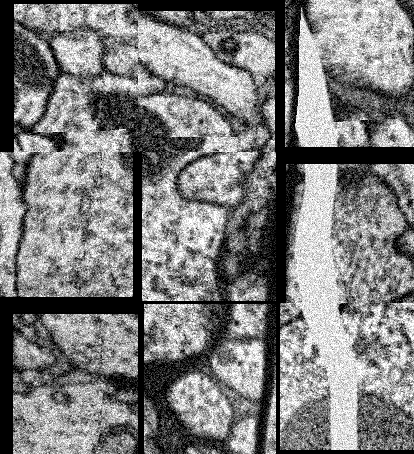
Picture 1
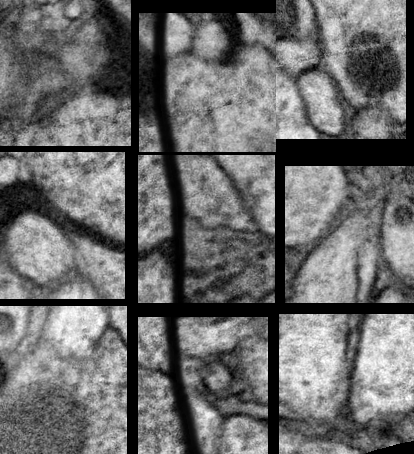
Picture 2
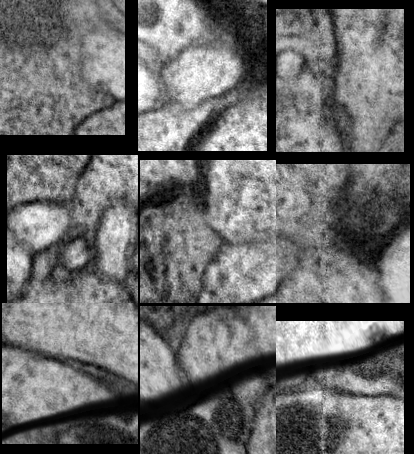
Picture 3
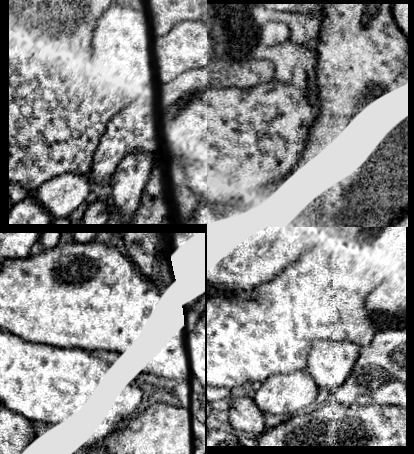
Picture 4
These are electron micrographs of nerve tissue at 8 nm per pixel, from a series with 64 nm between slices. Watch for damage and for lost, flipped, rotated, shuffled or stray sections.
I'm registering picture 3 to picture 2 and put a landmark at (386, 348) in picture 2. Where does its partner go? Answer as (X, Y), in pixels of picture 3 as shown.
(60, 392)

